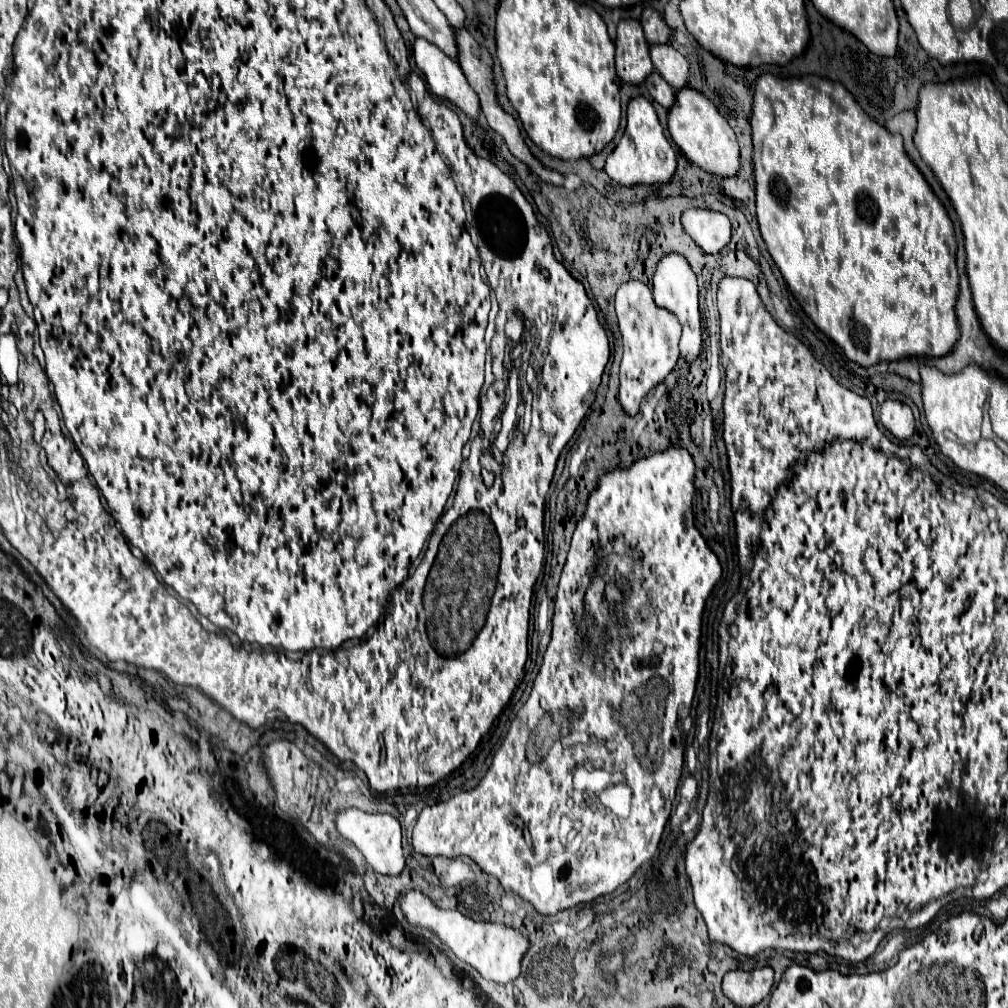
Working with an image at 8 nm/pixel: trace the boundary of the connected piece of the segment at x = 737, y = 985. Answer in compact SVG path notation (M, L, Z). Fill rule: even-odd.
M771 967L747 971L729 971L723 977L723 993L739 1007L753 1007L775 989L775 971Z

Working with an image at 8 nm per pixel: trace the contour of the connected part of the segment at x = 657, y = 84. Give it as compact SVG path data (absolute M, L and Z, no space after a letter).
M651 73L647 79L645 79L645 87L649 89L651 97L663 105L665 109L669 109L675 101L675 89L659 75L659 73Z

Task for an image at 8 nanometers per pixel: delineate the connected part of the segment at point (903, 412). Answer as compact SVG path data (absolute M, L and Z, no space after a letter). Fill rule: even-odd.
M887 399L887 401L881 405L881 415L879 415L879 419L881 419L883 427L885 427L893 437L897 437L899 441L909 439L909 437L915 433L913 411L911 411L905 403Z

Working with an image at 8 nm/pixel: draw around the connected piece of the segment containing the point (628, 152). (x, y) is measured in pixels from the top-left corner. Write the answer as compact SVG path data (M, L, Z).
M635 97L629 101L627 107L627 127L625 133L621 137L621 141L617 143L617 147L613 149L613 153L607 157L605 163L605 171L607 175L617 181L619 185L637 185L637 183L667 183L673 173L675 173L677 161L675 161L675 153L667 141L667 137L663 135L663 129L659 125L655 107L651 105L649 99L645 97Z

